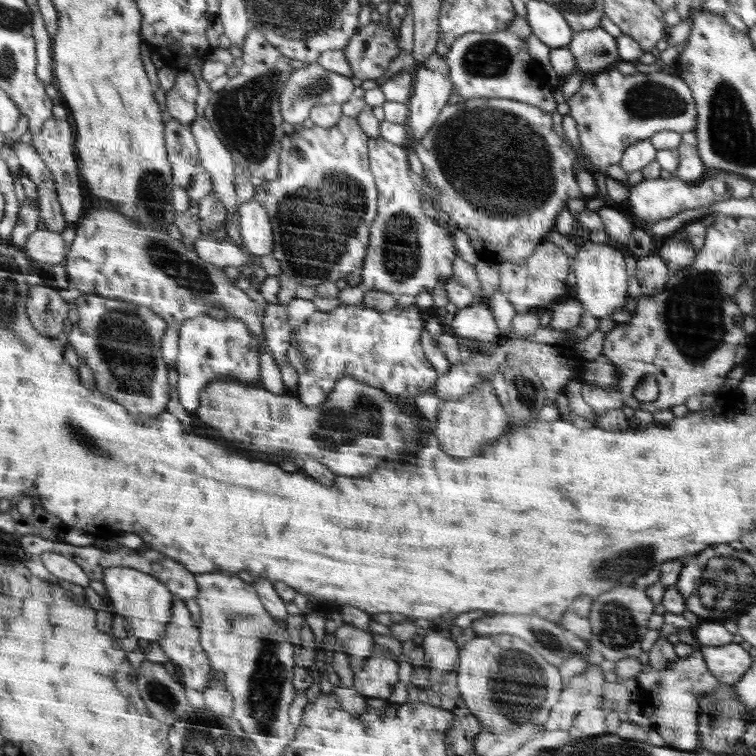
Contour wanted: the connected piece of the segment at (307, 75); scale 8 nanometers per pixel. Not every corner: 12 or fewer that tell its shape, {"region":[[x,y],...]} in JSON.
{"region":[[318,62],[294,69],[280,94],[294,125],[317,104],[348,101],[351,77]]}

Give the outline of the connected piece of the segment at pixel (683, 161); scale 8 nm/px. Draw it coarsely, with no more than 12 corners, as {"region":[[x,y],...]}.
{"region":[[694,131],[681,133],[679,165],[674,176],[687,183],[700,181],[704,163]]}

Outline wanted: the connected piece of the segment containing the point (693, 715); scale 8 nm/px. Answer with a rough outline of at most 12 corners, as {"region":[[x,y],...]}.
{"region":[[700,650],[636,676],[660,736],[700,746],[700,700],[722,682]]}

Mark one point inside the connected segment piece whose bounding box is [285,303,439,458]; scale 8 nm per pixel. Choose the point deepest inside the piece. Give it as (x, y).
(379, 348)

